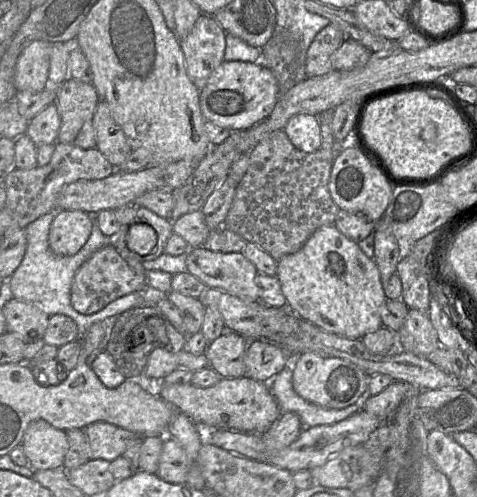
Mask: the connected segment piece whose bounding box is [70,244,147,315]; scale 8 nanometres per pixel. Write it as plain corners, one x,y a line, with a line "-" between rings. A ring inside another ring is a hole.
107,245
92,254
77,270
72,281
70,301
79,313
94,314
116,299
147,286
145,273
137,273
119,254
114,245

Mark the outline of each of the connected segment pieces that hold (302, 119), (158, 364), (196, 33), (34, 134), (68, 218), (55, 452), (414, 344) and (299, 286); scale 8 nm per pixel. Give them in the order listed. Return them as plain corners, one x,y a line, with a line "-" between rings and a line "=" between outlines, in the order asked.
297,114
287,122
284,132
291,143
305,153
314,153
321,146
321,129
318,116
=
155,348
148,356
143,376
161,381
177,369
194,372
206,367
209,367
209,363
205,354
193,355
184,350
172,353
163,348
=
201,14
190,33
180,40
186,71
201,90
213,71
224,61
226,32
213,15
=
54,103
34,116
28,124
26,135
36,144
55,144
58,140
61,119
=
58,210
49,229
49,247
60,256
77,254
90,237
93,215
81,210
=
45,420
32,421
24,432
21,447
34,470
62,468
69,449
65,431
=
409,309
404,324
397,331
397,346
425,358
440,346
437,332
426,313
=
335,224
318,228
299,251
279,259
276,277
289,310
328,333
349,339
361,339
383,327
381,312
387,298
380,271
374,259
367,257
358,243
343,235

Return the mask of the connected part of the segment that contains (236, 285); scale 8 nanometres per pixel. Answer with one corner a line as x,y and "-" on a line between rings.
205,246
190,248
186,264
187,272
207,288
219,289
246,300
260,301
259,288
255,282
257,268
243,252
215,252

